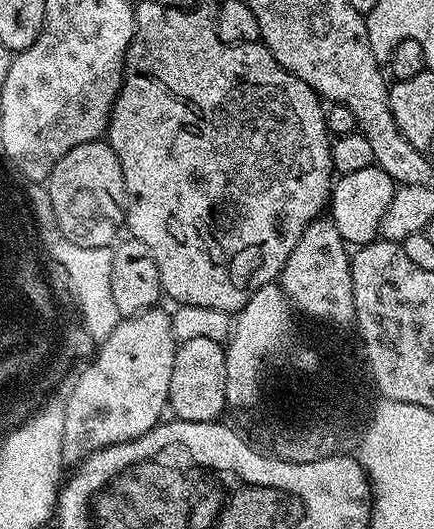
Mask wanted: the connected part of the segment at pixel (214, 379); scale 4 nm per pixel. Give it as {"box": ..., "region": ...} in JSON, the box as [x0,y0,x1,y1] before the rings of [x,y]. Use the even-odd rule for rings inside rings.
{"box":[168,337,227,423],"region":[[[192,337],[183,339],[177,344],[174,360],[172,361],[172,371],[170,384],[168,385],[170,394],[169,410],[175,411],[175,416],[184,421],[193,423],[212,423],[223,418],[222,410],[227,410],[226,402],[226,348],[221,342],[208,340],[207,337]]]}

